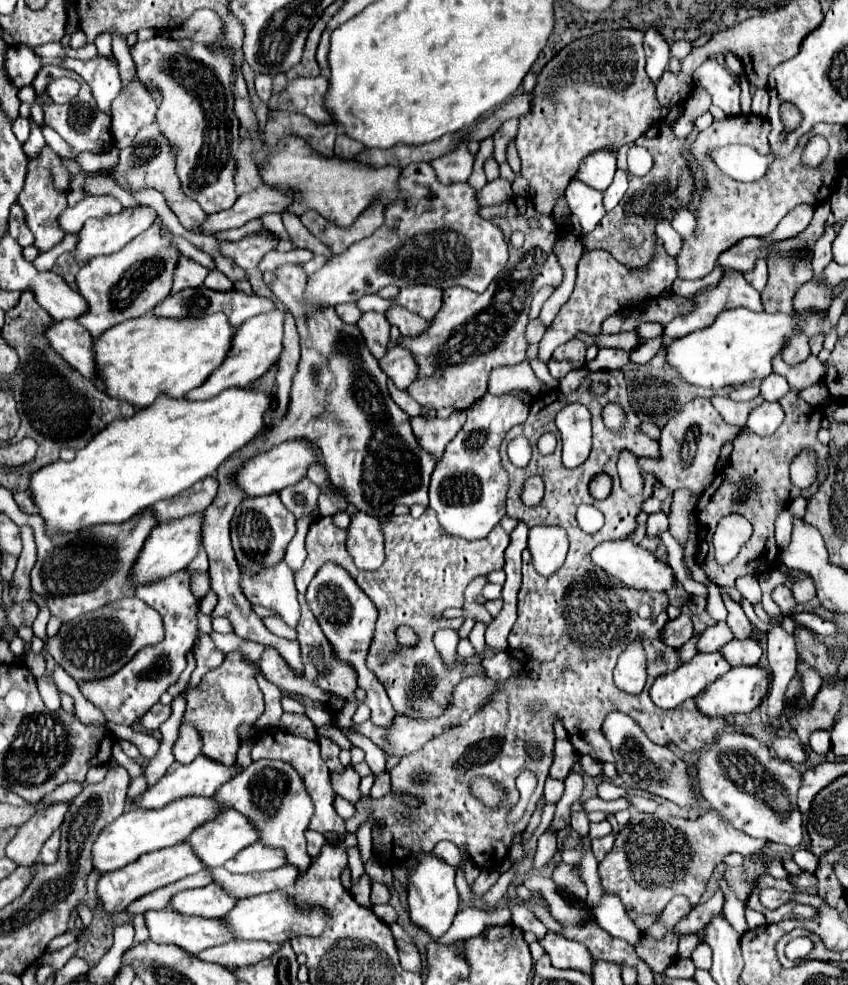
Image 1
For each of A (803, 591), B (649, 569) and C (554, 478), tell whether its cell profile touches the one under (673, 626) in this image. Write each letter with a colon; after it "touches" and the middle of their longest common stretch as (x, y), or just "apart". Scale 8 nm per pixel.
A: apart
B: apart
C: touches (661, 629)

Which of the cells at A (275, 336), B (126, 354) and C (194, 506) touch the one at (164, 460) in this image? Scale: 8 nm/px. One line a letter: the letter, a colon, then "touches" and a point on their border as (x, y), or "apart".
A: touches (215, 395)
B: touches (160, 396)
C: touches (178, 492)

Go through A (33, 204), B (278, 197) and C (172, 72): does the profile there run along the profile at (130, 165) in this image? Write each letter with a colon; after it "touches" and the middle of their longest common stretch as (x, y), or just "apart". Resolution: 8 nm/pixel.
A: touches (67, 192)
B: touches (201, 223)
C: touches (176, 172)

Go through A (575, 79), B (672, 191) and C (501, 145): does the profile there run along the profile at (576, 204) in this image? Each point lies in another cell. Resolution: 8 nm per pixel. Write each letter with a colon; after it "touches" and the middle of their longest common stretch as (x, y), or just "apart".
A: touches (567, 185)
B: touches (596, 224)
C: apart

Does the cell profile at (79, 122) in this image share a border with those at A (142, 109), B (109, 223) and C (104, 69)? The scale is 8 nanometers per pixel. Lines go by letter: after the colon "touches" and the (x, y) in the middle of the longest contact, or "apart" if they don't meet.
A: touches (111, 131)
B: apart
C: touches (95, 99)

